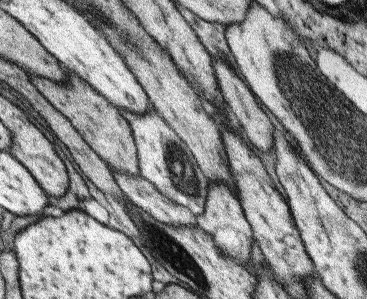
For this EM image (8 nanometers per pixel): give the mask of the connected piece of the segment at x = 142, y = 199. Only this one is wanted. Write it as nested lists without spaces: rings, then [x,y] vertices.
[[[112,169],[123,193],[136,206],[153,215],[160,223],[173,226],[196,226],[196,214],[158,193],[156,185],[145,177]]]

